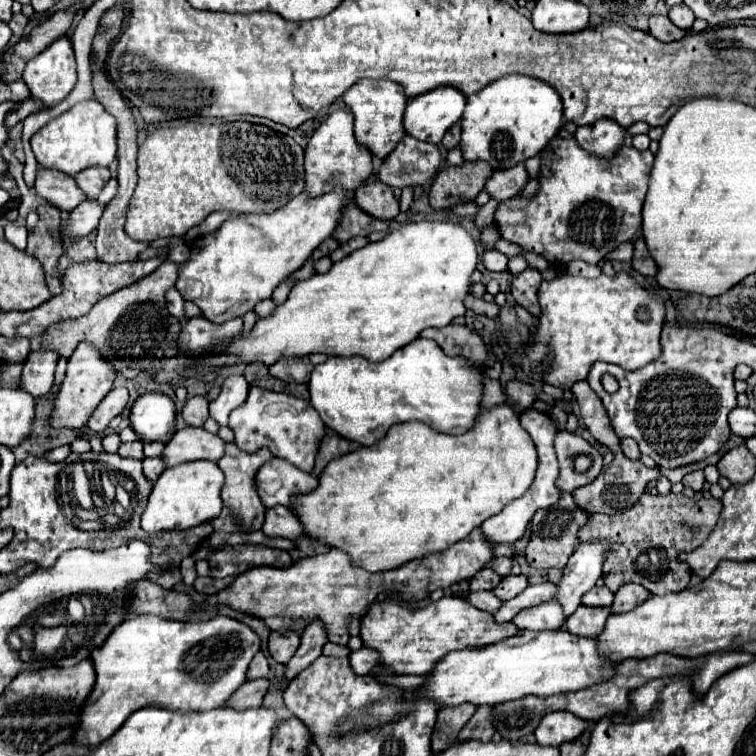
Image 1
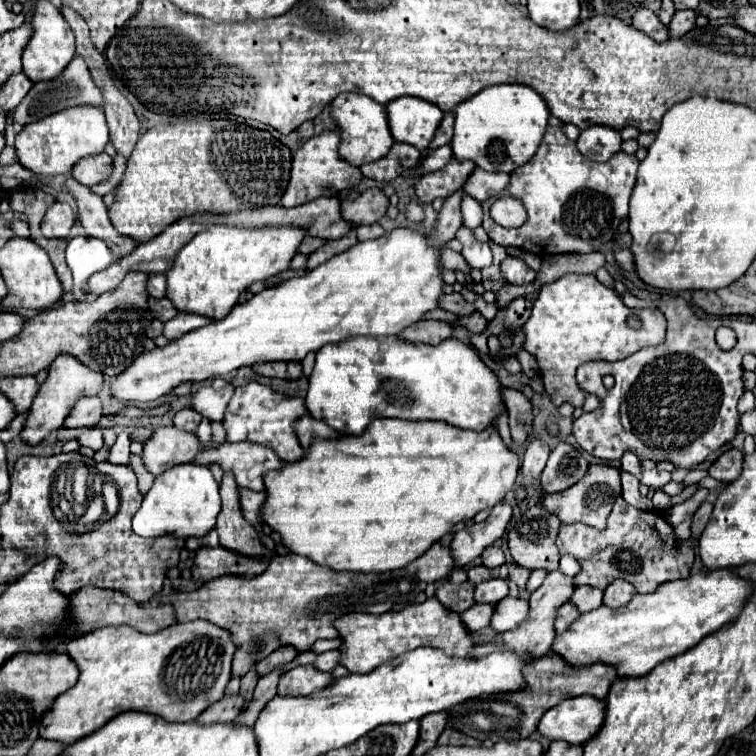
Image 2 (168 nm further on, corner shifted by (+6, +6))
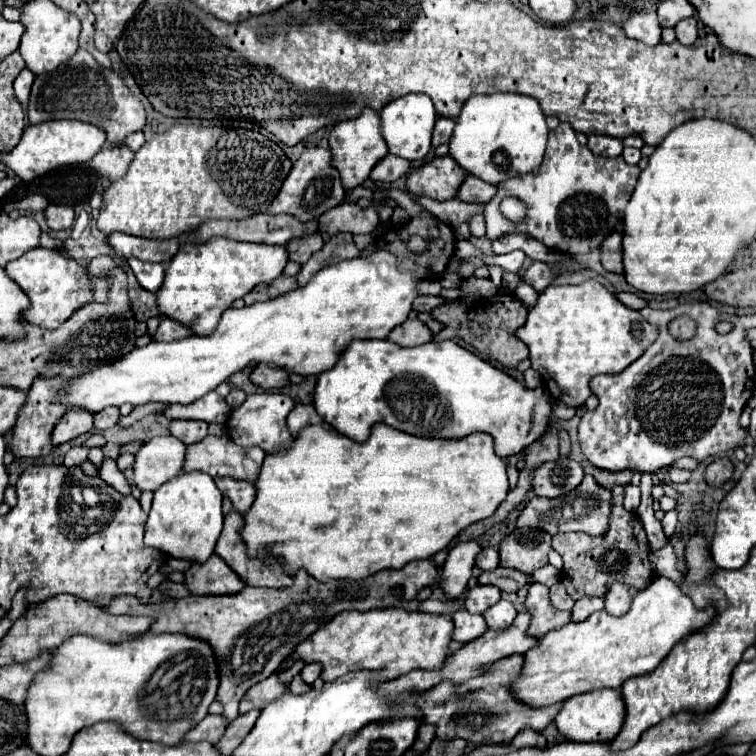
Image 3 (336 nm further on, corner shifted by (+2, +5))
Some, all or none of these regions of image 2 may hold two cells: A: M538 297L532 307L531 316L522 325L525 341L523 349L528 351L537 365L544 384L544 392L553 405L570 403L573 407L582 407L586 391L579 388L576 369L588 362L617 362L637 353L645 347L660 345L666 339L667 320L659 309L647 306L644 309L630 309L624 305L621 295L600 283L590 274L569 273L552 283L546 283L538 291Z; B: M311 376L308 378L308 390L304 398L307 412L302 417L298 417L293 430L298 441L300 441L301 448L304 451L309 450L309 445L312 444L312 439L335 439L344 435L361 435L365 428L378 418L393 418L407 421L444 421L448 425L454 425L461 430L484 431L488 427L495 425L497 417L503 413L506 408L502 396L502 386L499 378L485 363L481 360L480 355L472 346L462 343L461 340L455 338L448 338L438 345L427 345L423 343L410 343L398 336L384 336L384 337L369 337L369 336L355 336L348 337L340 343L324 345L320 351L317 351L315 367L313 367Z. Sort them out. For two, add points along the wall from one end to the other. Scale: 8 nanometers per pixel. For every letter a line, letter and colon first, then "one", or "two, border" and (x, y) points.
A: one
B: two, border (307, 412), (314, 418), (328, 424), (340, 435)

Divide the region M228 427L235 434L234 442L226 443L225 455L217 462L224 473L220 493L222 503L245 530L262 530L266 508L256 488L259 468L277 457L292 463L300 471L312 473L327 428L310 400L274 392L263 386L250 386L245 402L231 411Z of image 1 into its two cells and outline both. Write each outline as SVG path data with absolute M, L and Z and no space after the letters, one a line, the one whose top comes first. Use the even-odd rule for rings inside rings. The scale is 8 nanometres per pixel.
M250 386L245 402L231 411L228 427L235 434L234 442L244 451L255 452L268 448L274 457L287 460L307 473L312 473L314 469L316 455L326 438L327 430L310 400L274 392L263 386Z
M229 442L226 443L225 455L217 462L218 467L224 473L224 485L220 493L222 503L226 509L232 512L233 519L247 531L262 530L266 508L257 492L256 476L259 468L272 459L274 459L273 452L268 448L249 452L244 451L237 445L237 442Z

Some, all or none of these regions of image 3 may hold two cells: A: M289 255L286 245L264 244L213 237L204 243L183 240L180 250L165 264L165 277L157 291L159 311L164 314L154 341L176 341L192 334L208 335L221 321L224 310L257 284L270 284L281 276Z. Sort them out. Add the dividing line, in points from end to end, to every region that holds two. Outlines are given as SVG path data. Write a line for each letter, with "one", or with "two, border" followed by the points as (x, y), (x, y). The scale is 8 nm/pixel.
A: two, border (164, 317), (172, 317), (179, 320), (194, 332)

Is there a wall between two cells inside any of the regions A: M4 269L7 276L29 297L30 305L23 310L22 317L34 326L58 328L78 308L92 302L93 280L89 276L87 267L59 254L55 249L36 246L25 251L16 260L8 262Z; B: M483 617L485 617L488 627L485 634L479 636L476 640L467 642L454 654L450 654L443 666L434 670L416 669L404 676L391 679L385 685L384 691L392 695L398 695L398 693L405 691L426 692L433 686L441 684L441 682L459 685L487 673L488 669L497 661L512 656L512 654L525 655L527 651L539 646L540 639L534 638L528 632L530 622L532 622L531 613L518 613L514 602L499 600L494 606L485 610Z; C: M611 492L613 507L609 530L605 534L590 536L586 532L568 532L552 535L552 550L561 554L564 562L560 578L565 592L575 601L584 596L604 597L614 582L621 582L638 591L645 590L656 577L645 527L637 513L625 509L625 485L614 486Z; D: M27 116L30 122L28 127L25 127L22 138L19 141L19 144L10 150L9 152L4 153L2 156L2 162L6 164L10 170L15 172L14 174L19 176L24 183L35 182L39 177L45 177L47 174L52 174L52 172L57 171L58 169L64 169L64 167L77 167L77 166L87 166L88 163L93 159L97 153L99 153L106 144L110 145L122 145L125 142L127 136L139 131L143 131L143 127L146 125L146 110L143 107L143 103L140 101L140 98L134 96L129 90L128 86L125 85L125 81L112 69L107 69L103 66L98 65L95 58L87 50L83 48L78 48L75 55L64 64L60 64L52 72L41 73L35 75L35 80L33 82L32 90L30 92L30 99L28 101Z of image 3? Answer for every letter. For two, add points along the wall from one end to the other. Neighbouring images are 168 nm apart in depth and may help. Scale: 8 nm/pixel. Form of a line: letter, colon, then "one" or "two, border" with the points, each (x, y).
A: one
B: two, border (518, 613), (506, 627), (502, 629), (488, 629)
C: one
D: two, border (30, 125), (50, 119), (81, 119), (100, 127), (105, 133), (105, 141), (107, 143)

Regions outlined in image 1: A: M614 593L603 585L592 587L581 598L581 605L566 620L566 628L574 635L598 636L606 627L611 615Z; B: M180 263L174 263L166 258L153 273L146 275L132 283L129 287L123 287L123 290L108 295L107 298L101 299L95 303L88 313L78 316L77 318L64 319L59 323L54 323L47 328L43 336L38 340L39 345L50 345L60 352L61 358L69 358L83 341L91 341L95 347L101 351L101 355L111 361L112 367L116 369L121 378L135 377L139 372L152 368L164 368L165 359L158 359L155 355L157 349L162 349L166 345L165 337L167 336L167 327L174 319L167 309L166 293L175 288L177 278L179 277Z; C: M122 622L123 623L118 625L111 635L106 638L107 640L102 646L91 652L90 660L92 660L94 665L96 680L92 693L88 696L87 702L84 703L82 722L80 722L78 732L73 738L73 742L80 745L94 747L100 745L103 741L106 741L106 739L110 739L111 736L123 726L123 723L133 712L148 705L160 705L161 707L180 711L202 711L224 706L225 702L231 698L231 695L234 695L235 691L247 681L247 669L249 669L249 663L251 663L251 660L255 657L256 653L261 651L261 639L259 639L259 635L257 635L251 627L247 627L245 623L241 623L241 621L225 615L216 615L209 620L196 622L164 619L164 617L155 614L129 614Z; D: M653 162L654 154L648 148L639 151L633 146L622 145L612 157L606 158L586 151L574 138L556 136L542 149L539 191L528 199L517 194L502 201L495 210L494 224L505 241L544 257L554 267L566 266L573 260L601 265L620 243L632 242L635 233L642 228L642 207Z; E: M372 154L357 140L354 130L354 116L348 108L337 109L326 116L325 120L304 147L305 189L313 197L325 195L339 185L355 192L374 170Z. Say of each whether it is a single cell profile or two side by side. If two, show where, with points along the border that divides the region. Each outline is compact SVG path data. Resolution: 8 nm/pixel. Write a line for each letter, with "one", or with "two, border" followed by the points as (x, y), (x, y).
A: two, border (581, 604), (595, 606), (609, 607)
B: one
C: one
D: one
E: one

